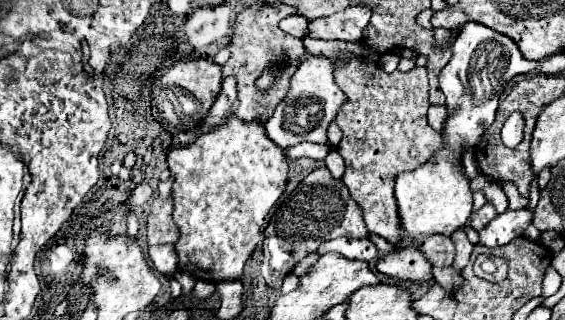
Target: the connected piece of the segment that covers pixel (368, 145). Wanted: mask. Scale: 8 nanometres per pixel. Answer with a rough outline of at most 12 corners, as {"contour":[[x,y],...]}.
{"contour":[[334,67],[342,183],[368,231],[450,267],[450,237],[406,237],[396,175],[444,147],[426,67]]}

